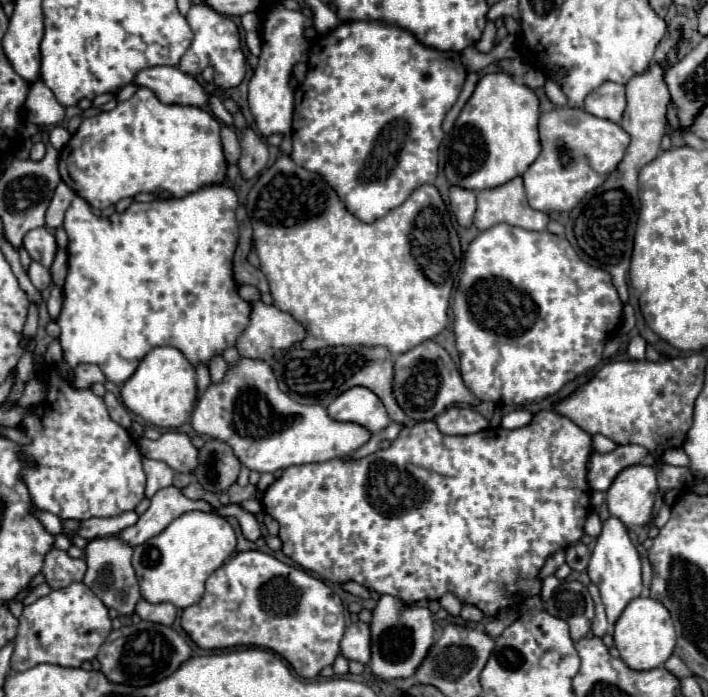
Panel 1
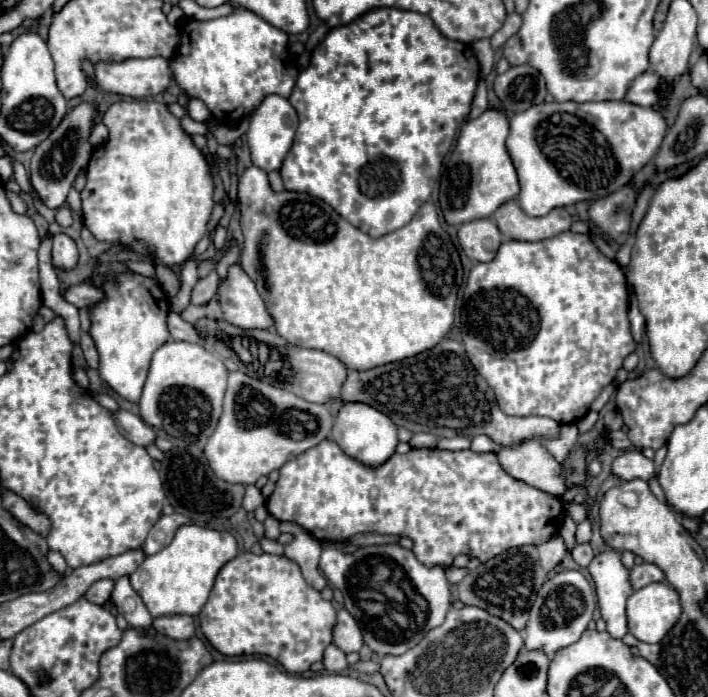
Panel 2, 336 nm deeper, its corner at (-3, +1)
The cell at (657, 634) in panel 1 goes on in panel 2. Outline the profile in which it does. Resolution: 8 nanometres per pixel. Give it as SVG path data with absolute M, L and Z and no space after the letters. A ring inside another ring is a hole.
M657 582L639 588L627 600L629 632L647 644L661 642L681 616L679 594L667 584Z

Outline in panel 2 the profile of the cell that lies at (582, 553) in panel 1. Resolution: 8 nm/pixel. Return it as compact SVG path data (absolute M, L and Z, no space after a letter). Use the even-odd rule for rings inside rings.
M577 544L577 546L573 548L571 556L573 556L573 560L575 560L579 566L589 566L589 562L593 560L595 554L593 554L593 550L591 550L589 544Z

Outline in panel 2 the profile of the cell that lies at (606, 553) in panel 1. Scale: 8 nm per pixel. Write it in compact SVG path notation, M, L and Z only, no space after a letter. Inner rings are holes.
M609 548L597 554L589 564L589 574L595 582L599 610L607 622L607 632L613 638L623 638L627 634L625 602L633 594L633 586L629 584L629 568L621 562L621 552Z

